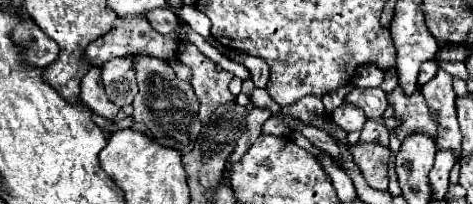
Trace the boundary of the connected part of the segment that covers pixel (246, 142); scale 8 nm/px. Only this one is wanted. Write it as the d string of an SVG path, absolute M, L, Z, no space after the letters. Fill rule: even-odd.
M252 108L250 110L250 114L248 114L248 126L246 126L246 130L244 130L244 134L242 134L242 138L238 140L238 144L236 144L236 150L232 152L232 156L230 156L230 160L228 160L228 164L226 164L226 170L224 170L224 182L226 182L226 186L230 186L230 170L232 170L232 166L246 154L246 150L252 146L252 142L258 138L258 134L260 134L260 128L262 128L262 124L270 118L272 114L270 114L270 110L264 110L264 108Z

